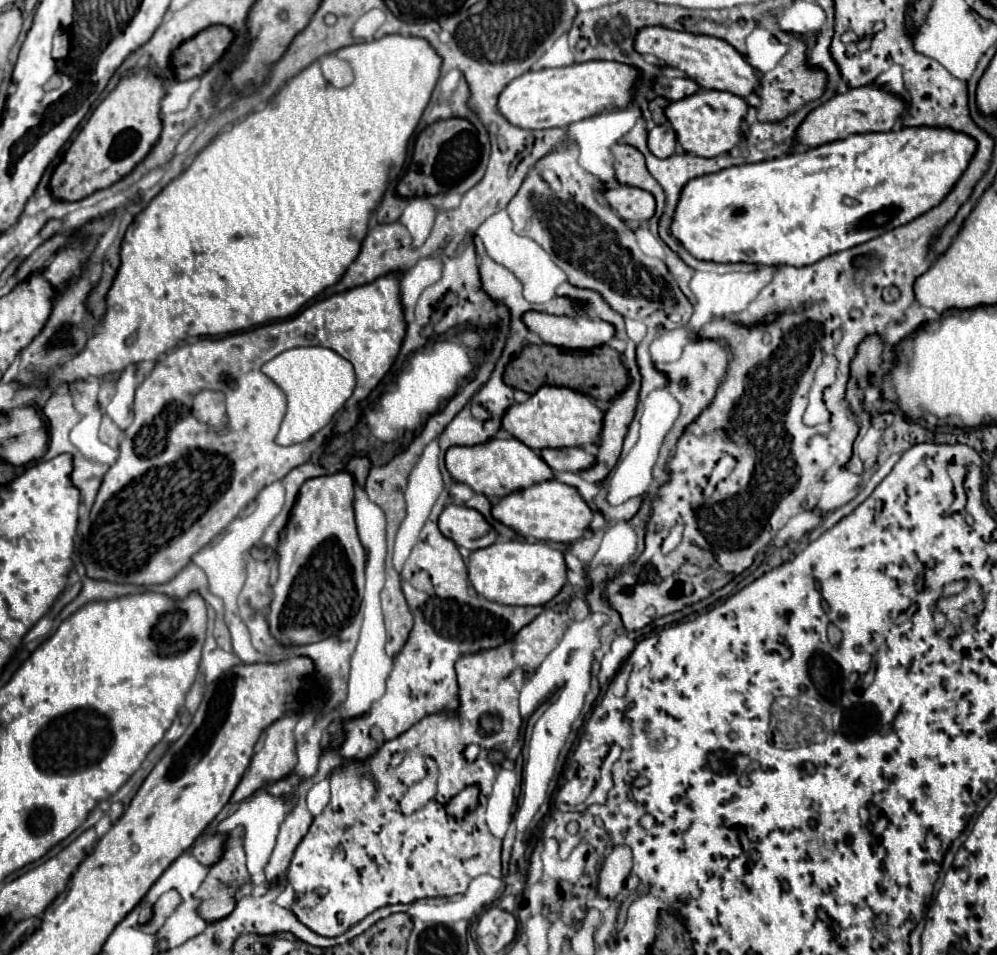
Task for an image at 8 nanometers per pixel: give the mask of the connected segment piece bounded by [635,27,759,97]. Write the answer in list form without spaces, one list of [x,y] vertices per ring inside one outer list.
[[[649,27],[641,29],[635,41],[635,49],[641,55],[653,55],[661,61],[665,61],[671,67],[677,67],[689,75],[699,87],[703,89],[713,89],[713,91],[729,91],[739,97],[747,97],[755,93],[759,87],[759,77],[755,69],[745,61],[745,57],[731,47],[725,41],[717,41],[715,37],[707,35],[693,35],[685,31],[673,31],[665,27]]]

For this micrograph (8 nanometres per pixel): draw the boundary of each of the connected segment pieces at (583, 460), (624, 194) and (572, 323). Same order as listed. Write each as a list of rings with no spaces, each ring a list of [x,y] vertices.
[[[573,447],[573,449],[545,449],[541,451],[541,457],[547,461],[547,465],[555,471],[571,471],[571,473],[579,473],[585,471],[589,467],[595,465],[597,457],[593,453],[587,453],[581,447]]]
[[[637,187],[607,189],[605,201],[625,219],[625,221],[649,221],[655,215],[655,197]]]
[[[525,313],[525,323],[545,343],[563,349],[595,349],[615,337],[615,325],[591,317],[565,317],[549,313]]]

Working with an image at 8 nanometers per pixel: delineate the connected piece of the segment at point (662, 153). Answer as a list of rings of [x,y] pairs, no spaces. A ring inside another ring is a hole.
[[[669,123],[657,125],[649,131],[649,149],[659,159],[671,157],[675,153],[675,143],[677,143],[677,135],[673,127],[669,127]]]

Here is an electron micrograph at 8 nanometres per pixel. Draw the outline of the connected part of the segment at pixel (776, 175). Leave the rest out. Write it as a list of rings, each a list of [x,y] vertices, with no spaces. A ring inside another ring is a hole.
[[[921,125],[921,127],[903,127],[903,129],[887,131],[887,133],[857,133],[857,135],[849,135],[845,139],[839,139],[839,141],[825,143],[821,147],[805,149],[801,153],[789,153],[789,157],[769,159],[769,161],[761,161],[761,163],[743,163],[737,167],[723,169],[719,173],[695,177],[693,181],[689,181],[681,193],[681,201],[677,205],[671,233],[689,249],[691,255],[695,255],[697,259],[705,259],[705,261],[715,261],[715,263],[745,261],[745,263],[757,263],[757,265],[793,265],[793,267],[813,265],[823,257],[851,249],[851,247],[861,245],[869,239],[875,239],[875,237],[879,237],[891,229],[897,229],[897,227],[917,219],[919,215],[927,213],[929,209],[937,207],[947,197],[947,193],[953,189],[953,185],[959,181],[959,177],[967,169],[969,161],[973,159],[975,151],[977,151],[977,141],[963,131],[959,133],[959,131],[953,131],[949,127],[925,127],[925,125]],[[845,197],[853,197],[853,205],[845,205],[845,201],[843,201]]]

